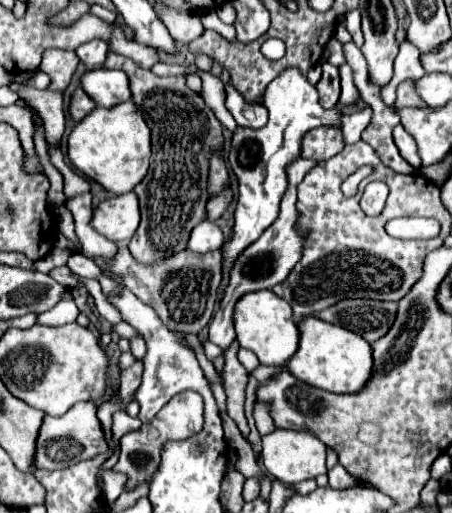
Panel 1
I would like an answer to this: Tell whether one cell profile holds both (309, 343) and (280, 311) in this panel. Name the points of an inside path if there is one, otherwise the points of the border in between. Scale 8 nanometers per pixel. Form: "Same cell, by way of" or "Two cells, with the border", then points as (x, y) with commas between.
Two cells, with the border (287, 369), (287, 365), (290, 361), (290, 358), (294, 356), (294, 354), (298, 351), (299, 348), (301, 334), (298, 325), (298, 320)

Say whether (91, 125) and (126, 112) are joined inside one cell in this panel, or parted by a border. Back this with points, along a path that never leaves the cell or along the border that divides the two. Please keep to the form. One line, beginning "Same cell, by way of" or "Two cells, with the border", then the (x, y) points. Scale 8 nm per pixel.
Same cell, by way of (112, 127)

